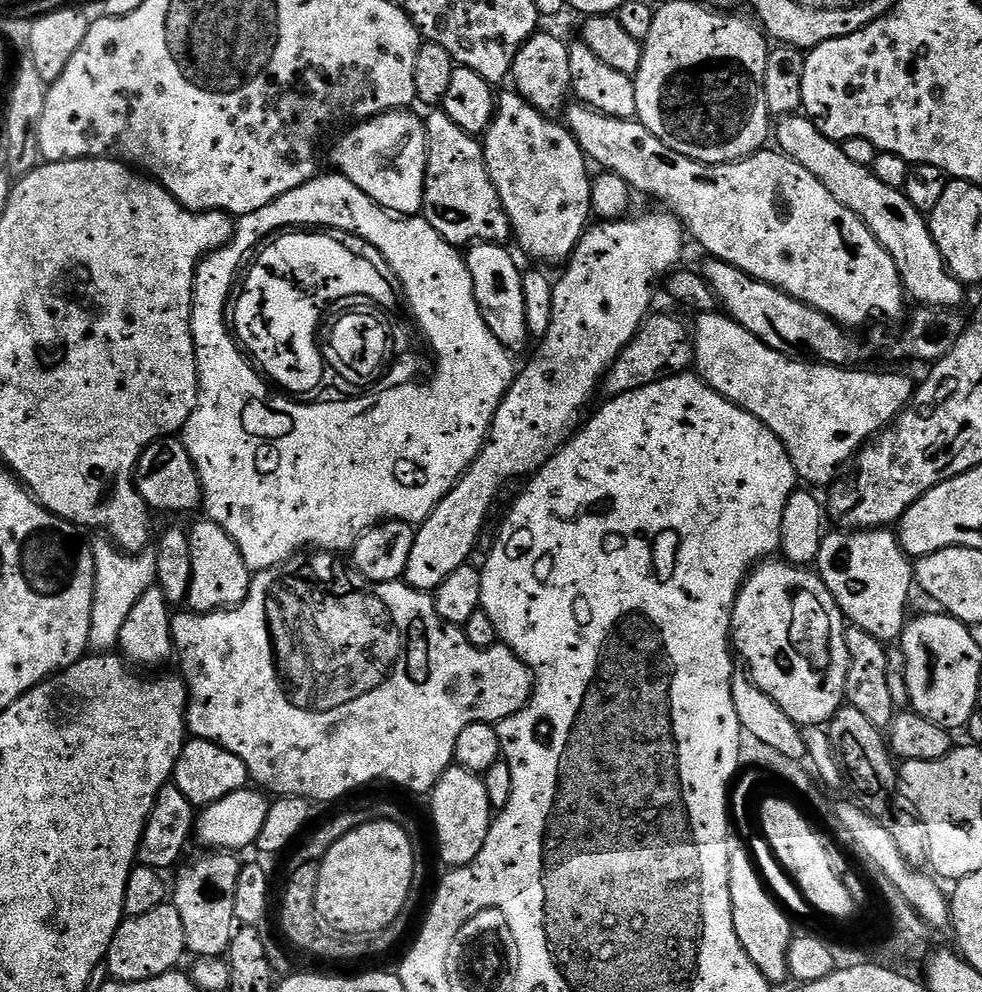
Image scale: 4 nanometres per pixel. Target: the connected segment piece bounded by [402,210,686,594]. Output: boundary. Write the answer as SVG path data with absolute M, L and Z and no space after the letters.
M659 211L648 212L645 216L633 215L622 220L596 222L581 236L563 269L565 272L561 274L560 281L557 279L552 285L554 314L550 330L546 330L546 338L539 341L537 348L540 349L533 354L532 361L521 372L519 369L515 373L512 385L508 387L507 394L494 414L488 439L484 441L484 447L472 465L444 495L442 502L434 506L423 524L416 528L414 546L410 546L410 562L406 562L402 577L403 583L419 592L431 594L447 576L458 570L458 566L469 563L500 491L511 480L523 481L537 473L581 427L584 407L591 402L592 395L601 387L604 375L622 349L635 338L640 325L649 315L648 307L652 304L652 287L656 279L660 275L661 279L681 263L680 255L684 252L686 241L685 229L671 211Z

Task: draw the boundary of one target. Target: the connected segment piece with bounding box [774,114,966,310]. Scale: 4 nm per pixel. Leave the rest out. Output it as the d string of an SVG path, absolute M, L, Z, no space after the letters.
M804 114L785 116L774 128L774 144L784 155L789 156L802 170L810 170L846 210L850 210L874 234L877 242L886 249L904 284L905 293L912 296L920 306L930 308L959 309L964 300L965 285L952 276L946 266L938 246L928 229L925 213L920 212L906 199L903 191L886 186L871 168L858 166L851 158L846 158L843 147L837 141L826 138L818 130L813 120Z

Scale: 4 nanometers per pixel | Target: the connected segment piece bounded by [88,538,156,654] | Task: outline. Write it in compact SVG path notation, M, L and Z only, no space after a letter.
M100 538L97 544L93 543L91 550L94 558L94 570L96 571L96 585L92 595L92 625L90 626L88 642L97 653L104 654L119 645L122 626L126 623L126 618L130 615L130 609L133 608L134 602L138 602L138 598L142 598L142 594L146 594L146 590L153 587L156 579L156 561L148 554L121 552L115 544L104 538Z

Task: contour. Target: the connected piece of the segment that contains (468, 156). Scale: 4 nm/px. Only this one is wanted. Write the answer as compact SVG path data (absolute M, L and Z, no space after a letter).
M443 110L428 112L424 120L424 129L428 139L428 165L426 166L426 182L424 183L424 219L446 238L448 244L471 246L474 244L507 245L513 239L512 224L508 220L506 210L502 206L502 198L498 198L498 190L494 190L494 182L486 170L484 150L481 141L472 136L454 118L450 118Z

